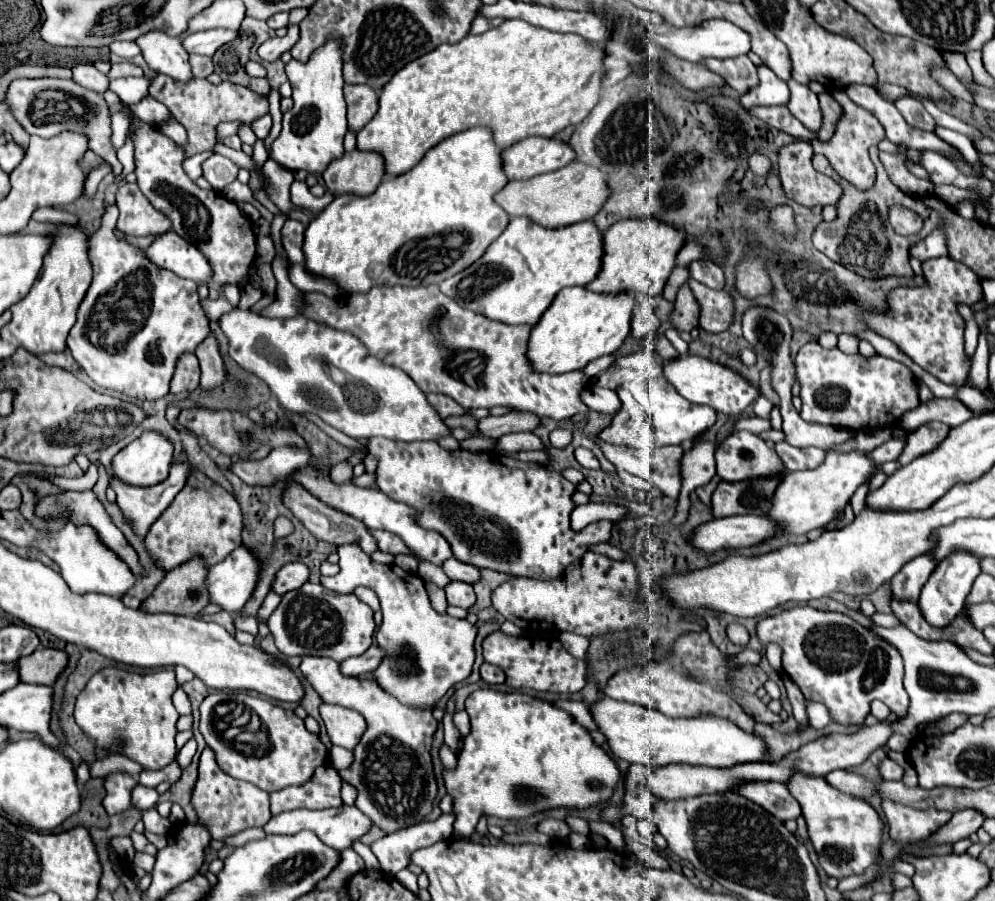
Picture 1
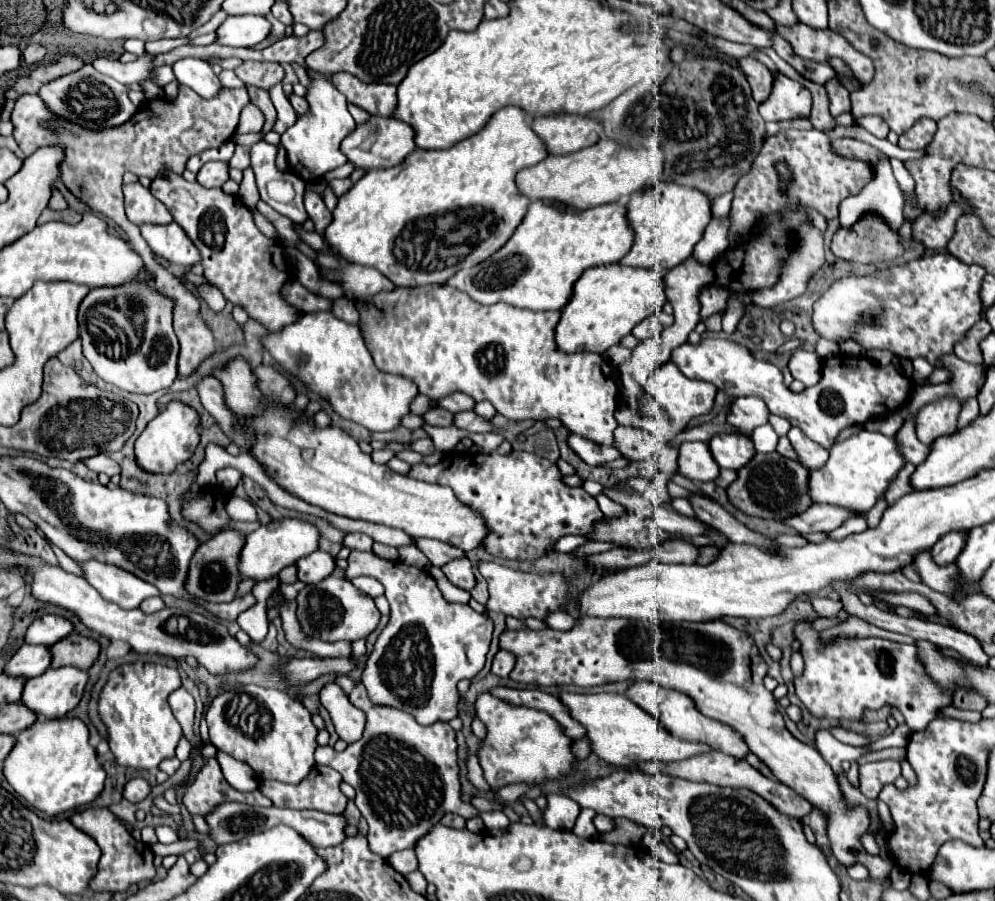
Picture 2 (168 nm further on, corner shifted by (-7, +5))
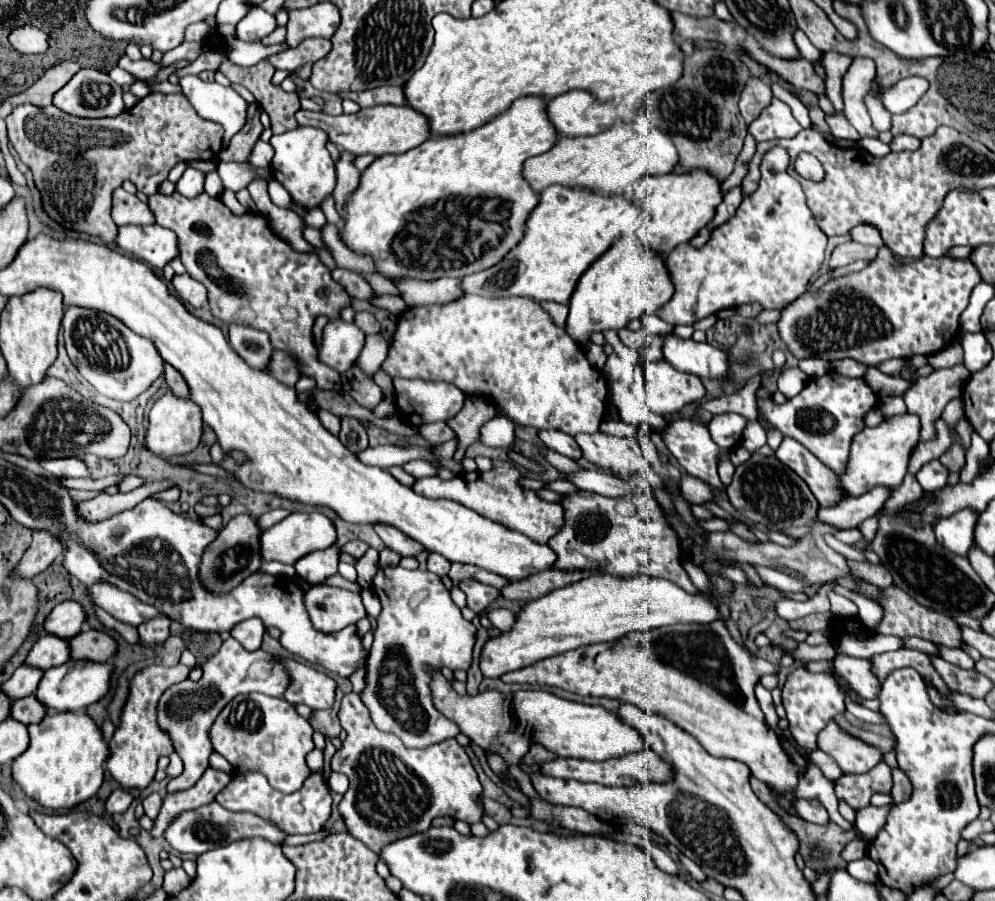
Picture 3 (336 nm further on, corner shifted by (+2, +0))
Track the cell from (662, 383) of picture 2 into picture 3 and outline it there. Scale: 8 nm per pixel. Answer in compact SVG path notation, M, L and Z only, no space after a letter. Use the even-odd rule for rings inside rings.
M646 361L646 403L648 407L662 417L678 413L684 405L694 403L704 397L704 385L700 377L676 371L670 363Z

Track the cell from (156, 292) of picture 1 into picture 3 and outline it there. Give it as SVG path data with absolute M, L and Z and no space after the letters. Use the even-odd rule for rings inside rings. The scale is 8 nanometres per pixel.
M64 335L64 341L66 341L66 351L72 359L72 363L76 365L76 369L80 371L80 375L104 397L110 397L114 401L132 401L136 399L140 393L144 393L160 375L162 375L162 367L164 367L164 361L162 357L158 357L158 351L154 345L148 343L148 339L142 339L142 351L136 351L134 345L128 343L128 349L130 349L130 365L126 369L104 369L100 365L96 365L94 361L90 361L82 349L78 347L74 335Z

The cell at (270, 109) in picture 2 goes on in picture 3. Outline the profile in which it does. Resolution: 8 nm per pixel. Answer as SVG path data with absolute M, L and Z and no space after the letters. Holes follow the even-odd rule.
M250 103L248 107L248 121L246 127L242 131L238 131L238 135L234 135L228 143L228 147L218 155L220 161L248 161L256 141L260 139L262 133L262 123L258 119L260 115L260 105L258 103Z

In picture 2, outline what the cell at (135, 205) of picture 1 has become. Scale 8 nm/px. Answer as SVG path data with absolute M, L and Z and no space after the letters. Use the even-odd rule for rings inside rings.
M139 182L123 184L123 194L125 194L125 212L133 224L143 226L143 224L173 222L169 210L149 192L149 188L141 186Z

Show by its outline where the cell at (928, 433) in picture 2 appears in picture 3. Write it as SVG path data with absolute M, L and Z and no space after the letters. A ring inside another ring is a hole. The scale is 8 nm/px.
M964 365L950 369L938 369L928 377L918 377L906 391L904 403L910 413L922 419L922 441L936 437L934 421L942 415L946 403L954 397L960 397L960 383L968 379L970 371Z

